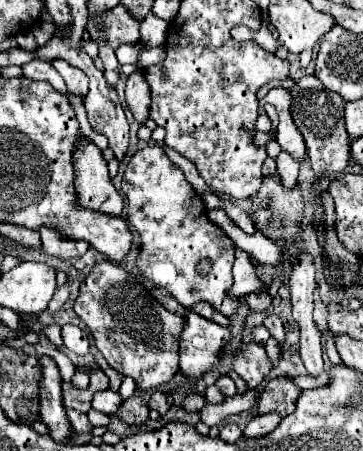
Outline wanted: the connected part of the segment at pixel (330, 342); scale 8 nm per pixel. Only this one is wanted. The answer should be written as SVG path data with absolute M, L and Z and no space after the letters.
M327 330L327 331L321 332L321 335L324 336L326 339L325 350L328 354L330 361L333 364L341 364L342 360L341 360L340 355L337 352L337 349L335 347L335 340L333 337L334 334L330 330Z

